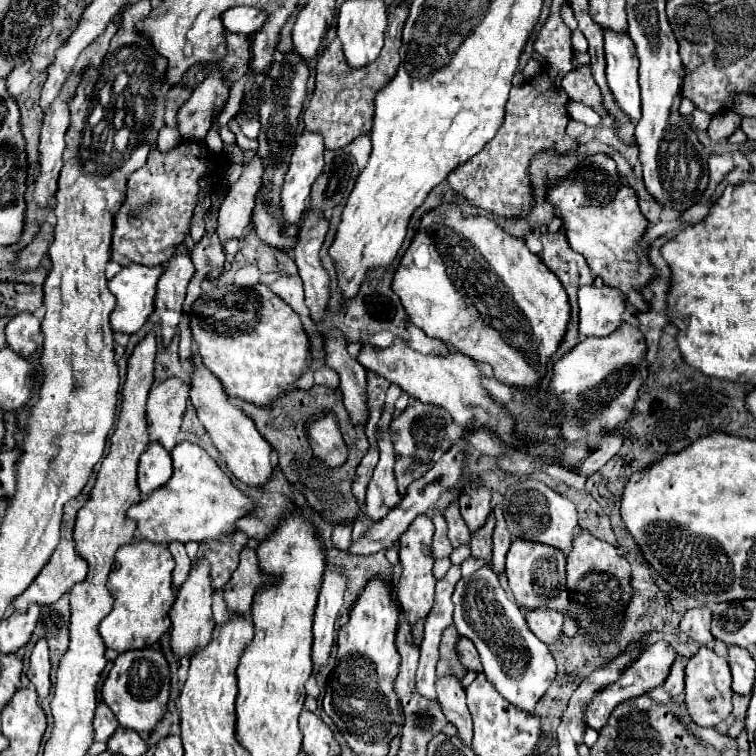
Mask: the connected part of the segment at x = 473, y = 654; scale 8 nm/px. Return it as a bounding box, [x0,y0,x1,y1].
[457,638,483,674]

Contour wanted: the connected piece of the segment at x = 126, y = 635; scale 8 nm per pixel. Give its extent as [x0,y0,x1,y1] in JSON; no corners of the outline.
[99,542,175,652]

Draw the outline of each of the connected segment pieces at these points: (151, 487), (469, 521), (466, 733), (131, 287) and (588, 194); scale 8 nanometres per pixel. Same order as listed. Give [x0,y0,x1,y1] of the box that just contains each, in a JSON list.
[[139,442,171,496],[459,482,491,532],[435,674,473,744],[109,264,163,334],[547,154,655,310]]

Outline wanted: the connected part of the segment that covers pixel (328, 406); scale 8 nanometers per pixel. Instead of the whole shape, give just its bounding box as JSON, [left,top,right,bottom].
[235,386,369,524]

